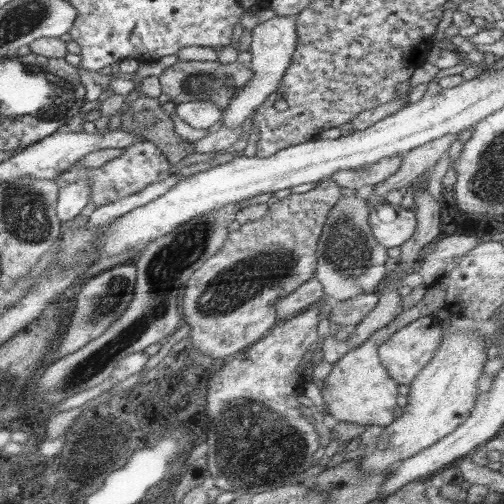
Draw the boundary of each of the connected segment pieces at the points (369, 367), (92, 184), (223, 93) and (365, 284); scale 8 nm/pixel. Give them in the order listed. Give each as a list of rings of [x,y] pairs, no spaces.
[[[442,280],[429,288],[421,300],[402,311],[384,327],[378,328],[367,340],[364,340],[357,348],[349,351],[332,364],[330,372],[323,379],[324,386],[320,389],[325,415],[333,417],[337,422],[352,422],[359,426],[387,426],[393,417],[397,383],[388,375],[388,372],[380,364],[377,350],[396,330],[417,320],[421,316],[431,315],[434,310],[444,306],[445,282]]]
[[[144,140],[123,149],[125,151],[119,157],[104,162],[101,166],[95,168],[85,168],[81,166],[81,163],[75,161],[67,170],[63,169],[60,175],[52,181],[58,188],[63,188],[65,185],[75,182],[80,176],[86,176],[89,187],[88,201],[92,202],[95,207],[100,207],[111,204],[115,200],[121,200],[121,198],[130,194],[135,194],[135,192],[145,188],[147,184],[161,182],[167,176],[171,176],[169,174],[170,162],[152,142]]]
[[[178,60],[165,68],[158,76],[161,93],[178,102],[209,101],[223,110],[233,94],[233,88],[239,88],[252,77],[247,64],[221,64],[218,61]]]
[[[351,195],[337,199],[323,222],[321,237],[317,242],[314,278],[321,284],[325,296],[336,301],[346,301],[363,293],[376,293],[381,280],[390,274],[383,267],[387,260],[386,249],[379,246],[371,235],[369,211],[366,200]]]

